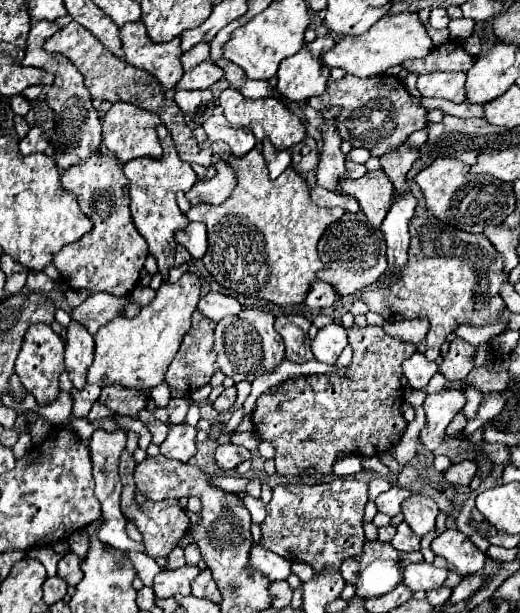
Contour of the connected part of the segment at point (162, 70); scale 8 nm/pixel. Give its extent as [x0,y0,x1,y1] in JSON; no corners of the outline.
[120,20,182,90]

